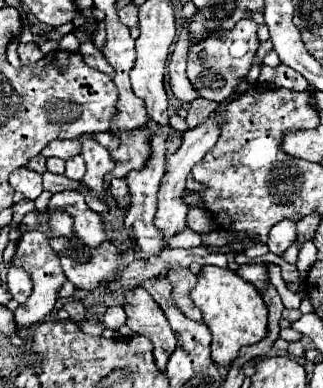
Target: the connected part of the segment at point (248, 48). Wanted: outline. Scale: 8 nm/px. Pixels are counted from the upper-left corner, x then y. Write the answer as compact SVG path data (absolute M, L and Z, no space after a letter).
M242 19L232 31L214 31L208 39L194 43L188 51L188 79L204 99L226 101L244 79L254 63L254 55L260 47L258 23Z

